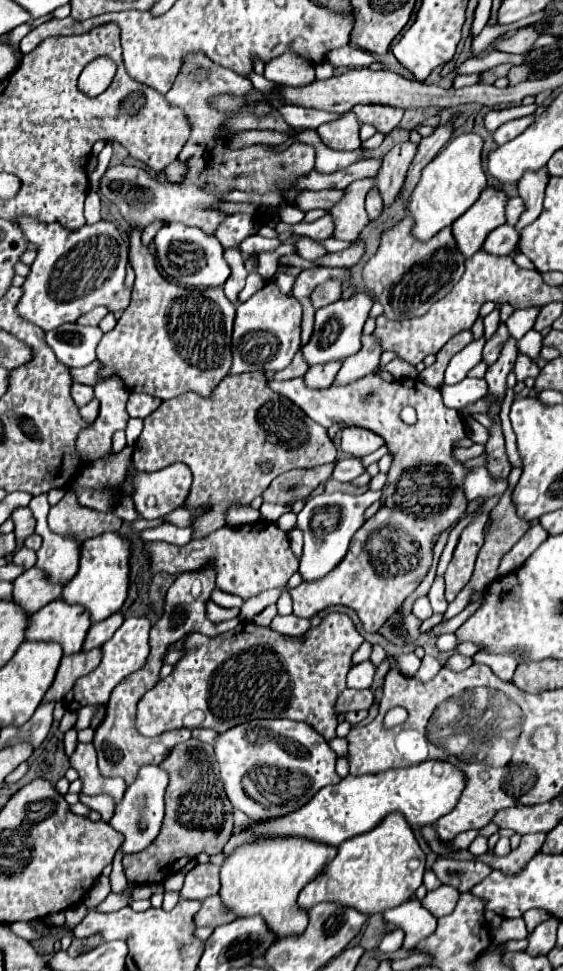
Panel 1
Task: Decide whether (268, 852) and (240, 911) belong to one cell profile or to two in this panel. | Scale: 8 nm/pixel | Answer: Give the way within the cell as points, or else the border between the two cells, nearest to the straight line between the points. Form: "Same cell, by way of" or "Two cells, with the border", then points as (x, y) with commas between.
Same cell, by way of (244, 899)

